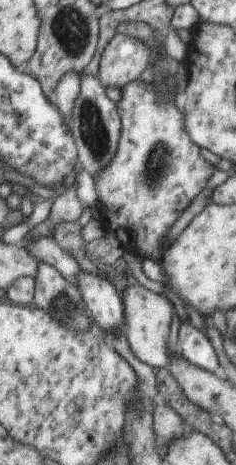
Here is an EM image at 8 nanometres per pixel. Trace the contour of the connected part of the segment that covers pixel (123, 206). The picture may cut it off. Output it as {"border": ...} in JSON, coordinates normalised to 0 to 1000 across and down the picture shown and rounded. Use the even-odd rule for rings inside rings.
{"border":[[[581,170],[538,178],[504,196],[513,213],[487,222],[517,260],[504,312],[470,351],[394,381],[415,424],[407,441],[419,441],[419,458],[436,460],[428,473],[453,508],[470,505],[504,514],[530,538],[551,538],[606,557],[640,557],[674,566],[682,553],[665,548],[682,544],[674,531],[682,505],[742,480],[742,471],[758,471],[758,462],[818,432],[818,424],[843,419],[877,385],[903,376],[903,363],[860,338],[843,338],[847,316],[835,316],[797,286],[784,243],[767,232],[742,230],[742,219],[691,217],[686,202],[657,191],[648,174],[623,181]]]}

